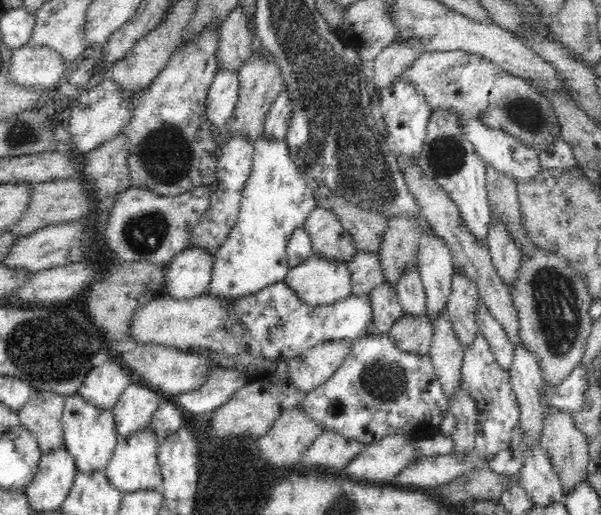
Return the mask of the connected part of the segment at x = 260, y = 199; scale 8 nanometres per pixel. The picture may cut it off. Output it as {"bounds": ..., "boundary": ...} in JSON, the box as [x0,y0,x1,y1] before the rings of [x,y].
{"bounds":[209,133,317,298],"boundary":[[[262,133],[253,142],[253,147],[250,178],[248,178],[242,193],[236,224],[227,234],[226,240],[222,242],[214,258],[209,292],[222,297],[236,298],[253,295],[266,286],[283,282],[289,271],[287,244],[290,235],[298,228],[298,225],[305,224],[308,215],[317,206],[313,197],[314,190],[308,187],[298,165],[292,161],[286,139],[278,140]]]}

